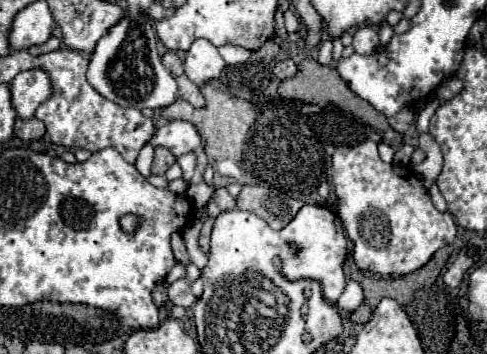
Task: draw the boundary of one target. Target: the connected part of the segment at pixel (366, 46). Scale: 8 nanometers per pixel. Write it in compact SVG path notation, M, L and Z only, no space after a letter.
M359 27L353 35L353 49L355 53L359 55L371 55L373 49L377 47L377 43L373 41L379 41L377 37L377 29L375 27Z

